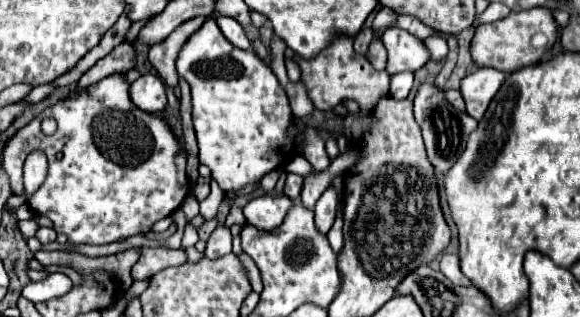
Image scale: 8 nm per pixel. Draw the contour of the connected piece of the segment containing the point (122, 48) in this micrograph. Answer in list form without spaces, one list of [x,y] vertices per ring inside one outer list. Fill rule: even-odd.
[[[121,42],[119,46],[115,46],[111,50],[111,54],[101,58],[93,68],[89,68],[79,78],[79,82],[73,88],[73,92],[87,90],[89,86],[97,84],[101,78],[107,78],[107,76],[113,76],[113,74],[123,74],[123,72],[131,70],[133,66],[135,66],[135,48],[129,42]]]

